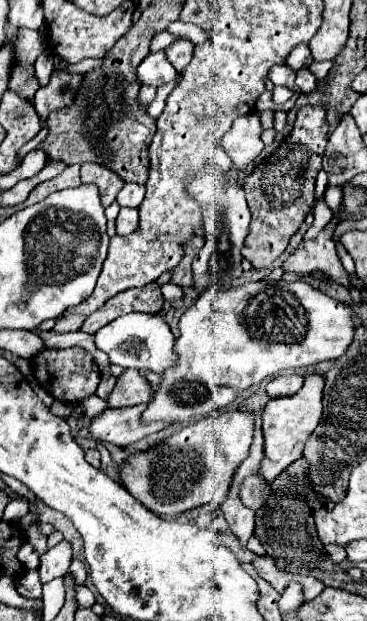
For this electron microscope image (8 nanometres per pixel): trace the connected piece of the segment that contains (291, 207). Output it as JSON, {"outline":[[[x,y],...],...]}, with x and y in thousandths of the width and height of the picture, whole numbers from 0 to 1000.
{"outline":[[[826,171],[809,180],[798,213],[777,222],[766,238],[744,245],[744,251],[722,264],[706,264],[684,283],[668,287],[668,316],[673,316],[673,329],[684,335],[689,351],[684,351],[684,374],[668,386],[657,409],[689,425],[689,432],[711,435],[711,432],[744,428],[744,422],[782,399],[787,383],[815,370],[842,335],[858,329],[858,287],[864,287],[864,277],[875,274],[875,254],[880,254],[880,242],[891,232],[891,213],[896,206],[891,206],[891,190],[886,190],[886,174],[880,171]]]}

